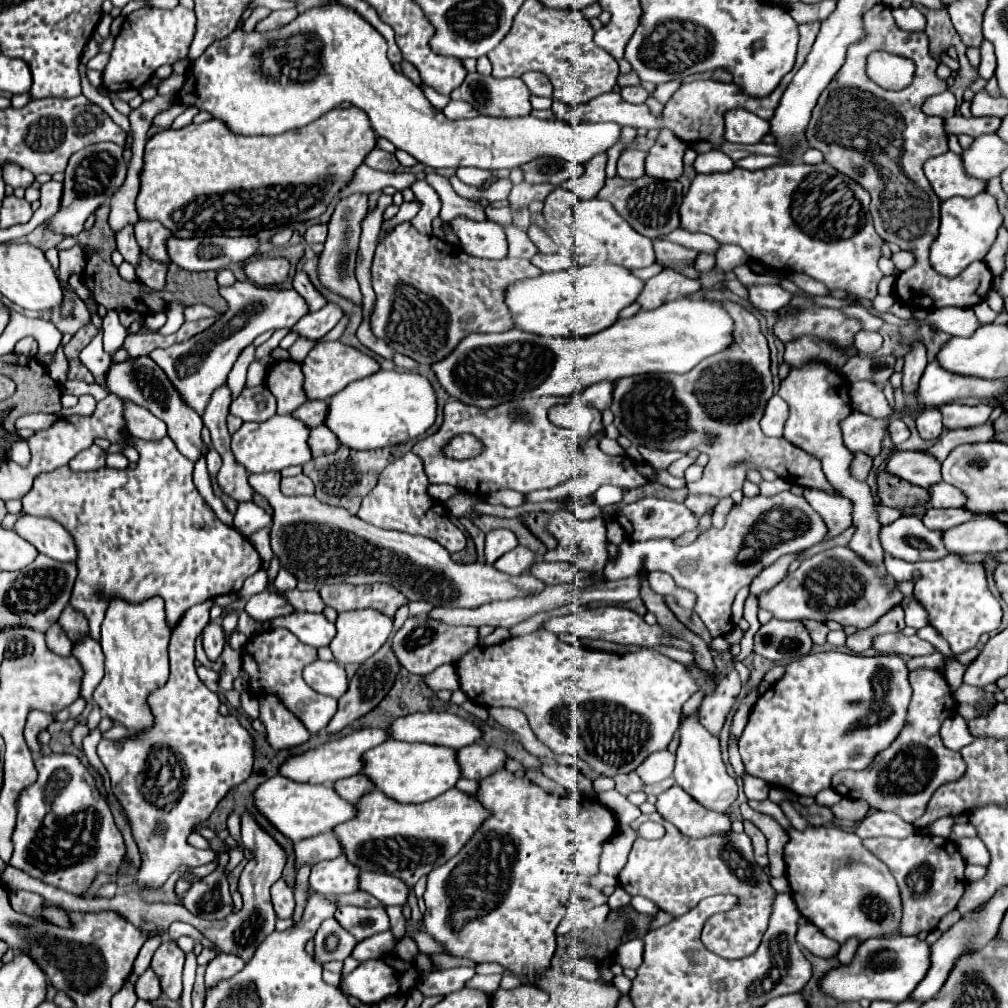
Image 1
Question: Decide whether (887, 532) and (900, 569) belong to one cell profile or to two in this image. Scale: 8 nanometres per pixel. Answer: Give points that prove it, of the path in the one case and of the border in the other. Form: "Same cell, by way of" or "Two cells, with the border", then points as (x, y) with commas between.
Two cells, with the border (885, 553), (911, 563), (936, 561), (952, 556)

